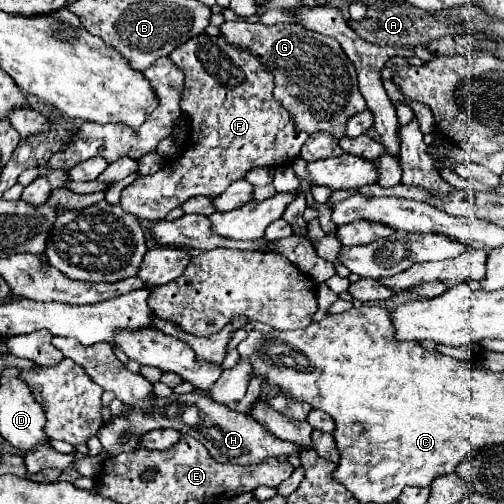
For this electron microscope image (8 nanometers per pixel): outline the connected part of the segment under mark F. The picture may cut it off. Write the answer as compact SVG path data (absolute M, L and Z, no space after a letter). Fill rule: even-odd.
M194 36L192 40L172 50L170 60L186 76L180 108L186 116L190 116L190 134L174 160L166 162L154 174L140 176L134 184L124 188L120 196L120 206L124 208L124 212L134 214L138 218L146 218L150 222L164 220L164 216L170 210L182 206L194 196L220 196L220 190L226 190L230 182L244 178L246 172L252 168L287 165L299 156L300 148L308 138L308 134L296 130L290 112L280 102L276 102L272 94L272 72L264 64L260 64L248 50L228 44L224 36Z

